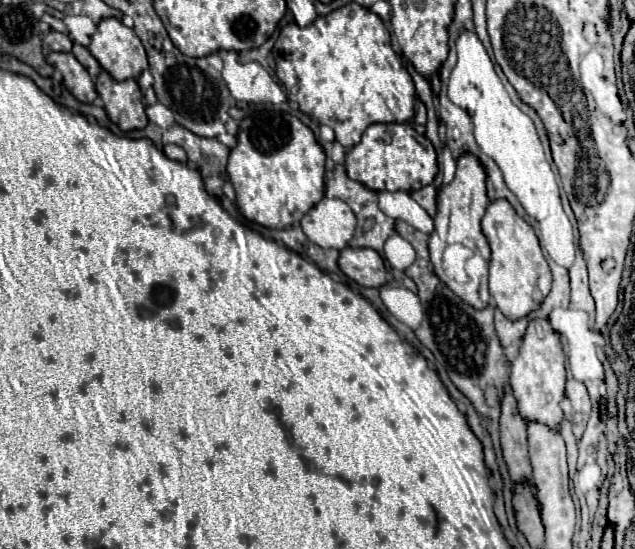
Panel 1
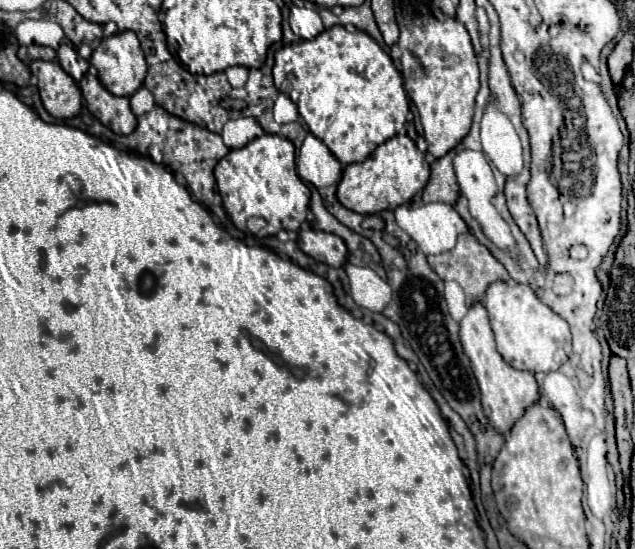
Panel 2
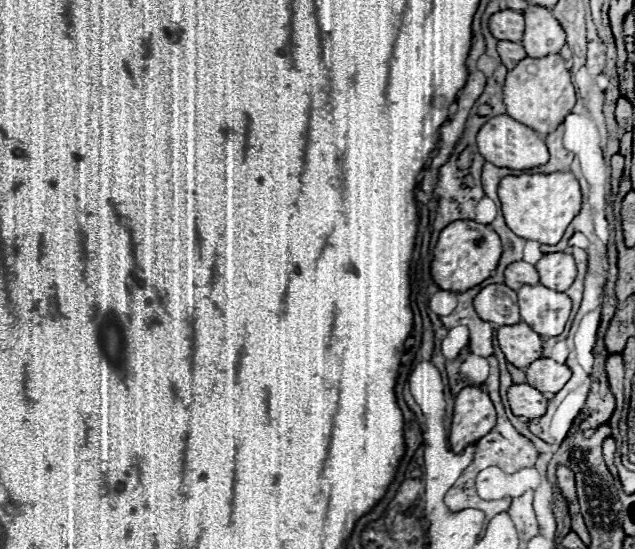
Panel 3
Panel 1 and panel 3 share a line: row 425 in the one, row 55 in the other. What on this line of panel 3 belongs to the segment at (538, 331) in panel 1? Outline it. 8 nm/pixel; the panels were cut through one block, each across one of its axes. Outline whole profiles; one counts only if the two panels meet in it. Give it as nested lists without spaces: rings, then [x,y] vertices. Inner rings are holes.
[[[548,54],[544,58],[522,58],[506,76],[504,104],[508,116],[536,130],[540,136],[556,130],[556,126],[564,122],[564,116],[570,114],[576,104],[570,70],[564,66],[564,58],[560,54]]]

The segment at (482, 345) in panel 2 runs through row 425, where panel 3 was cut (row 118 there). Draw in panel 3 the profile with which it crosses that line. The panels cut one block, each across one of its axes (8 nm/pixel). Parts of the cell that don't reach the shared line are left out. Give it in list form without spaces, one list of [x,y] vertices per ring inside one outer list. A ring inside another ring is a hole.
[[[500,114],[490,118],[478,132],[478,150],[480,154],[500,168],[512,168],[512,170],[528,170],[536,168],[544,162],[548,162],[548,148],[544,140],[528,126],[520,124],[518,120],[512,120],[508,114]]]

